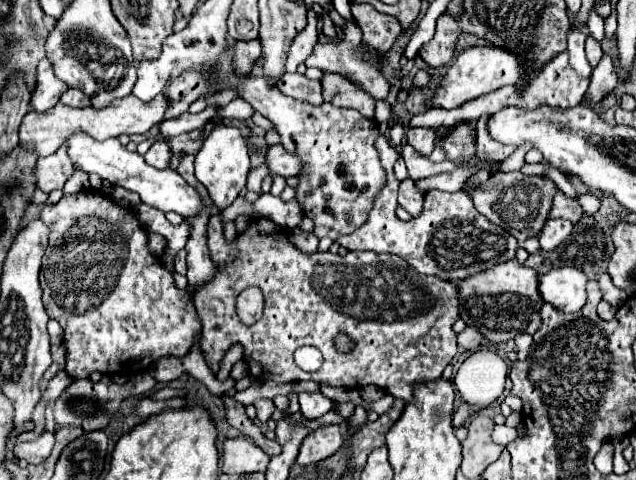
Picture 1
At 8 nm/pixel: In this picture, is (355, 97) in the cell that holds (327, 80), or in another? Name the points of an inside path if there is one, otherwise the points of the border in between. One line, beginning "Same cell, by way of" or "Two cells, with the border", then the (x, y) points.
Same cell, by way of (343, 87)

